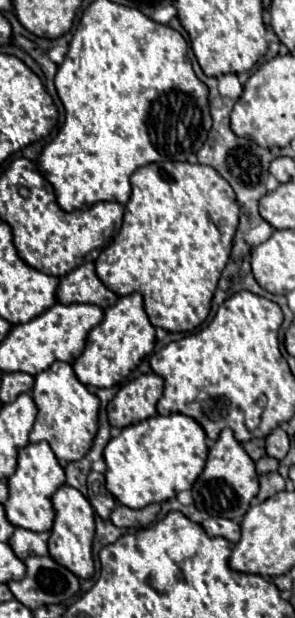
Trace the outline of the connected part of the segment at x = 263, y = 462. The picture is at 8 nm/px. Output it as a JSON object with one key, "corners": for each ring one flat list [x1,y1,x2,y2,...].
{"corners":[[262,457,262,459,258,459,256,461,256,471,262,475,262,473,272,473,272,471,276,471,278,469,278,461,276,459,272,459,272,457]]}

